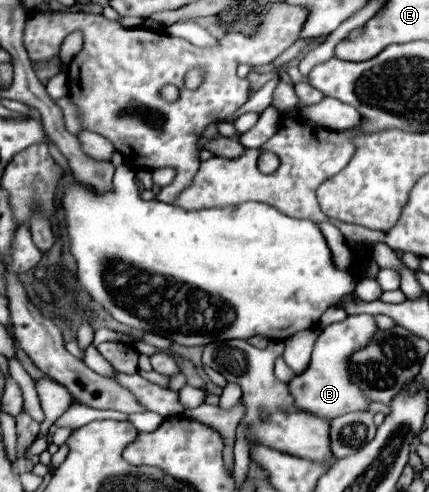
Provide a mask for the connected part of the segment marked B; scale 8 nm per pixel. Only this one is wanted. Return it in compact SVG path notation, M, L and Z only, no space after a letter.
M348 315L344 321L324 327L320 337L316 339L308 369L290 381L290 391L296 401L294 405L330 419L334 419L336 415L344 415L348 411L366 411L370 401L364 399L364 395L360 395L360 389L348 379L346 365L348 355L352 355L352 351L358 351L368 341L368 337L374 335L374 331L376 325L372 315Z

